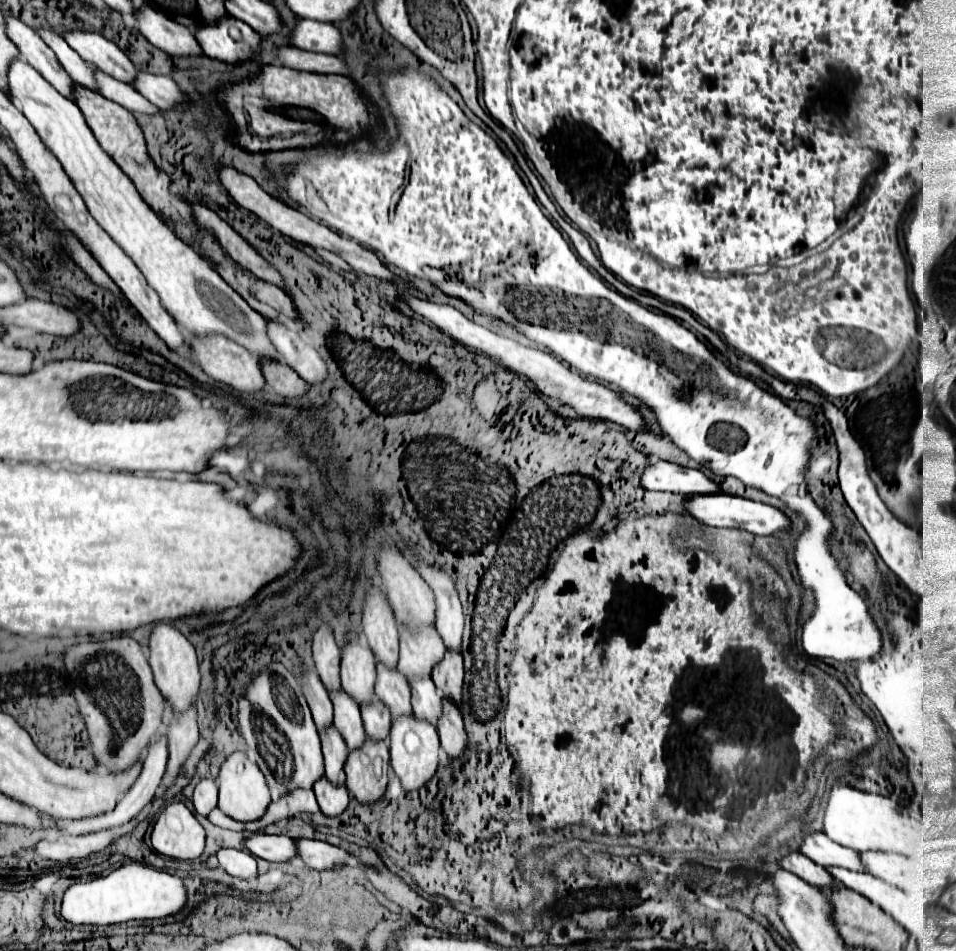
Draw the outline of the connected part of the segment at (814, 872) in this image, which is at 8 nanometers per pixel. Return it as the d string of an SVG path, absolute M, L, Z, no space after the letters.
M789 853L779 861L779 867L783 867L785 871L795 873L797 877L801 877L803 881L807 881L809 885L815 887L833 887L835 883L829 879L829 875L825 875L825 869L817 863L813 863L809 857L801 855L801 853Z

